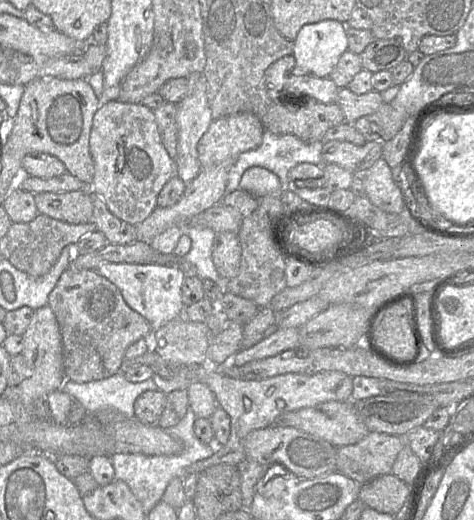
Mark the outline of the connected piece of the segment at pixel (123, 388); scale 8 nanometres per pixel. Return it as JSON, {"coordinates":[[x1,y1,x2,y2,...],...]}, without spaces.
{"coordinates":[[120,372,86,383,66,380,61,389,76,398,90,414,112,409,128,418,135,418,134,402,142,393,158,390,151,378,132,383]]}

